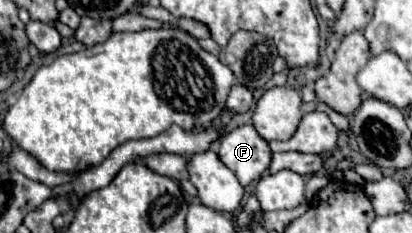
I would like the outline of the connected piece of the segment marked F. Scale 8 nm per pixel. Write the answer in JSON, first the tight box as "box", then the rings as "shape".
{"box":[219,124,271,186],"shape":[[[247,124],[221,140],[219,158],[237,176],[241,186],[249,186],[269,170],[271,150],[255,128]]]}

